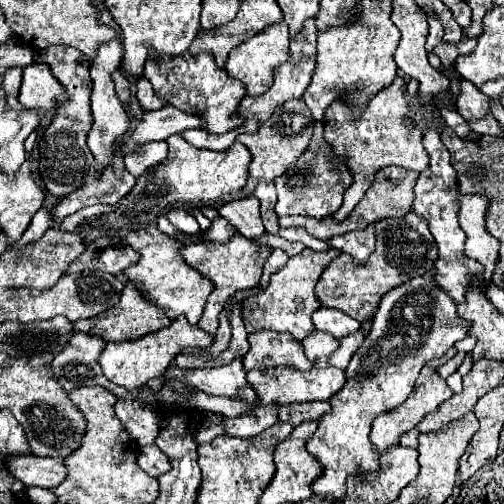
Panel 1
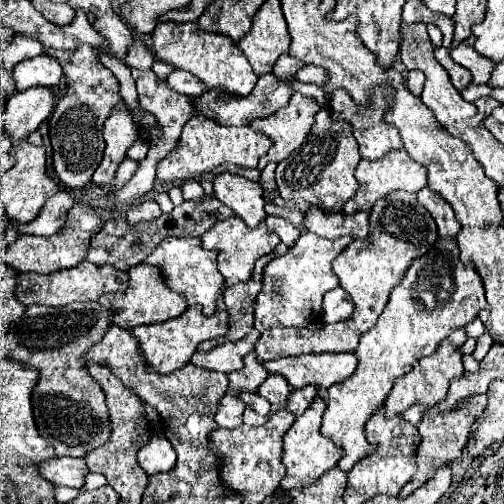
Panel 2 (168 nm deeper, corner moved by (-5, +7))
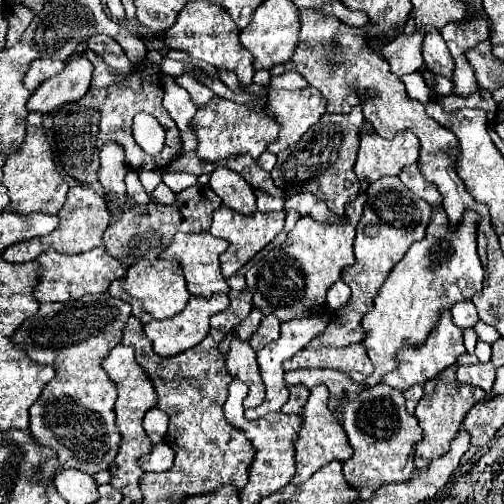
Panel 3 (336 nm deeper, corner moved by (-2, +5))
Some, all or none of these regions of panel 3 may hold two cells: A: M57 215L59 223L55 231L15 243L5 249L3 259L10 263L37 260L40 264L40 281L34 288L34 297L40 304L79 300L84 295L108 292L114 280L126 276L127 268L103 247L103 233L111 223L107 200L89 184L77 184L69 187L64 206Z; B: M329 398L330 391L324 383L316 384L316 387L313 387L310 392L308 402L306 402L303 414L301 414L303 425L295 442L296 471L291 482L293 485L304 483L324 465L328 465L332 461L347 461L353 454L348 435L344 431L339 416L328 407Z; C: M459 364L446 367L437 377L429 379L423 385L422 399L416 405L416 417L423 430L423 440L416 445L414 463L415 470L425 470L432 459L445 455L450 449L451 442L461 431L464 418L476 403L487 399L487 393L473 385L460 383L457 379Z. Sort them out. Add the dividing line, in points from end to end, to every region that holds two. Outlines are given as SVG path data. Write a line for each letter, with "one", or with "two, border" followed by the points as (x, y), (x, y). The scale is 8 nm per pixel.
A: two, border (102, 247), (95, 246), (85, 252), (71, 254), (48, 248), (37, 259)
B: one
C: one

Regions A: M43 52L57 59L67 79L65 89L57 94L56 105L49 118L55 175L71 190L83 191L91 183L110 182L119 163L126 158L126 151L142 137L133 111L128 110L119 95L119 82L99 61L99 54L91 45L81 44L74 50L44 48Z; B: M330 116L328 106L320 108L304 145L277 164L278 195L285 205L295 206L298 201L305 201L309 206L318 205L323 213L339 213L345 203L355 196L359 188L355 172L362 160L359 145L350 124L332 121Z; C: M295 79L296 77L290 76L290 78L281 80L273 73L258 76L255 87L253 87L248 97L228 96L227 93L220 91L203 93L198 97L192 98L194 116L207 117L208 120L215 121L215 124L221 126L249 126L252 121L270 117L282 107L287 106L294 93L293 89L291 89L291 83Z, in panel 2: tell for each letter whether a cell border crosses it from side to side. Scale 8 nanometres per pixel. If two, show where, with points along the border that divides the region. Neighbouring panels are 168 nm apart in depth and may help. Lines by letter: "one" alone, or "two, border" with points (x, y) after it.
A: two, border (127, 110), (114, 108), (102, 123), (105, 145), (99, 164), (91, 175), (92, 182)
B: one
C: one

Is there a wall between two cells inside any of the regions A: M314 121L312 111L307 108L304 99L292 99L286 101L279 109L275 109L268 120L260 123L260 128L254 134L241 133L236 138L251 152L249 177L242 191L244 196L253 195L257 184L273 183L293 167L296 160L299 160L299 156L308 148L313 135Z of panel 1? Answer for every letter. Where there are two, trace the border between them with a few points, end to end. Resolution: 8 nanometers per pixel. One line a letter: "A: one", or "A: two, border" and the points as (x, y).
A: one

